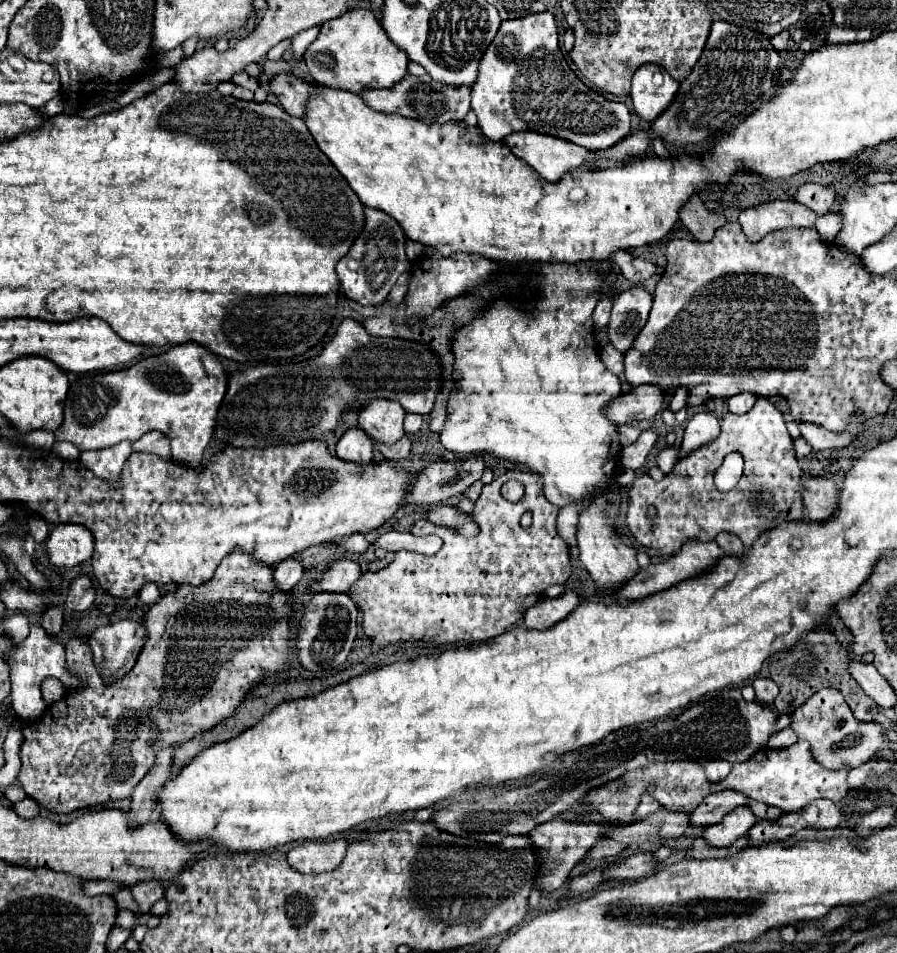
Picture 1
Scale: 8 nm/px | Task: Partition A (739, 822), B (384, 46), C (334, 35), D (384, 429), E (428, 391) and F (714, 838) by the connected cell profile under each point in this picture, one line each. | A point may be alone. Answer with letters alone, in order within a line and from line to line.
A F
B C
D
E

